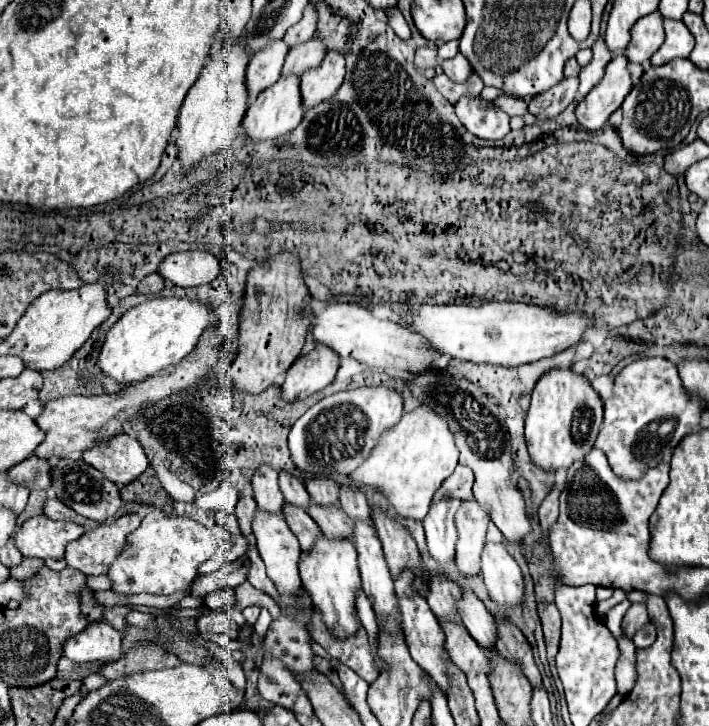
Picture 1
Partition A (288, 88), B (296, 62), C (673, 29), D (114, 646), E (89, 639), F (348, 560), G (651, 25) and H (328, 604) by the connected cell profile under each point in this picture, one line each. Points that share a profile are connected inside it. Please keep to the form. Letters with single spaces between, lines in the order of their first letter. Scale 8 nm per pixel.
A
B
C
D E
F H
G

